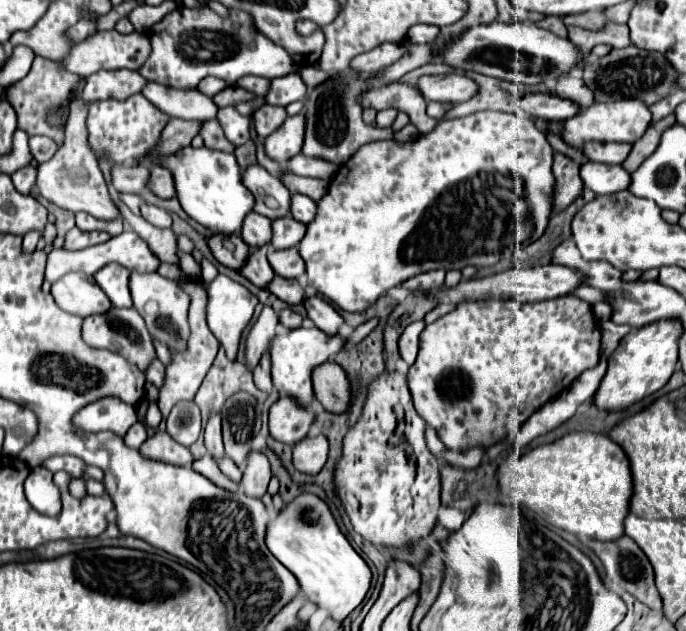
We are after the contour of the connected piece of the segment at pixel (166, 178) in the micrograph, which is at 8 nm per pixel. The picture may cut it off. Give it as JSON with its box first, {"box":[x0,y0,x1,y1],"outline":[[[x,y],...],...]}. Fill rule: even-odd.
{"box":[147,166,175,198],"outline":[[[151,166],[149,168],[149,182],[147,188],[159,196],[159,198],[173,198],[175,196],[175,186],[173,186],[173,176],[169,170],[161,166]]]}

